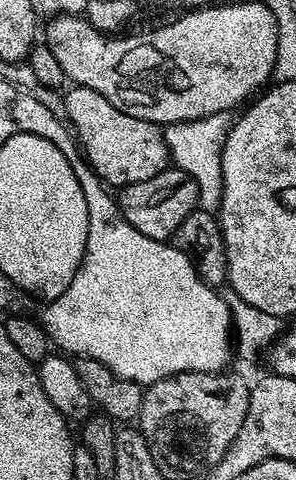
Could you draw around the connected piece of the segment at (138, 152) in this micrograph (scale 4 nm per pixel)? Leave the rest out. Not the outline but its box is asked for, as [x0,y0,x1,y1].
[63,85,170,188]

